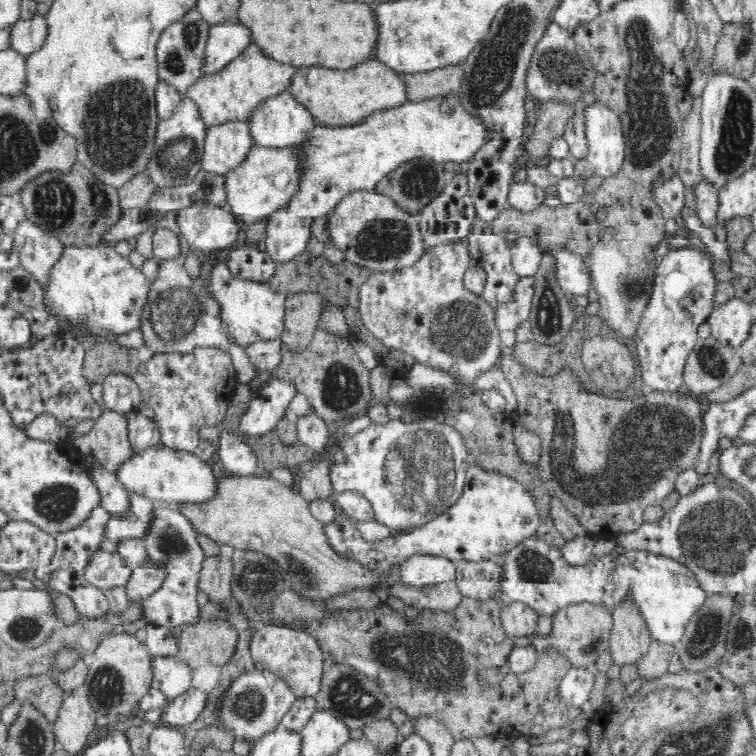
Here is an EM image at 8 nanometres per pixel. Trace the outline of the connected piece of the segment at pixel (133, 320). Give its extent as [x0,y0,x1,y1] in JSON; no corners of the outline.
[44,246,151,340]

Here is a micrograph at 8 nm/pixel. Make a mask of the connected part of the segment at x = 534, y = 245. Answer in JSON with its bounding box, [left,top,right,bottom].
[511,234,544,276]

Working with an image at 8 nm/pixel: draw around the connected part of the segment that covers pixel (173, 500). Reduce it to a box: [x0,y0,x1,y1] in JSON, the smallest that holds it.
[117,445,220,507]

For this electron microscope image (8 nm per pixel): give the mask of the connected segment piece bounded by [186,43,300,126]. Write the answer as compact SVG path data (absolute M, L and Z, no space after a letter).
M252 44L223 70L209 74L206 79L194 84L186 95L198 103L206 125L222 124L232 121L250 120L252 112L266 99L292 89L292 83L300 68L279 62L264 53L264 49Z

